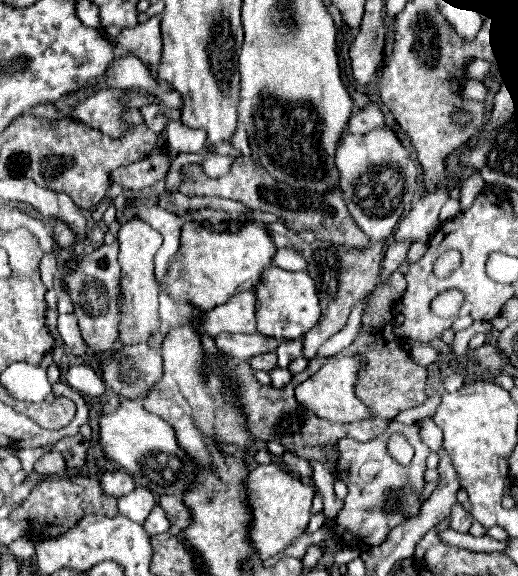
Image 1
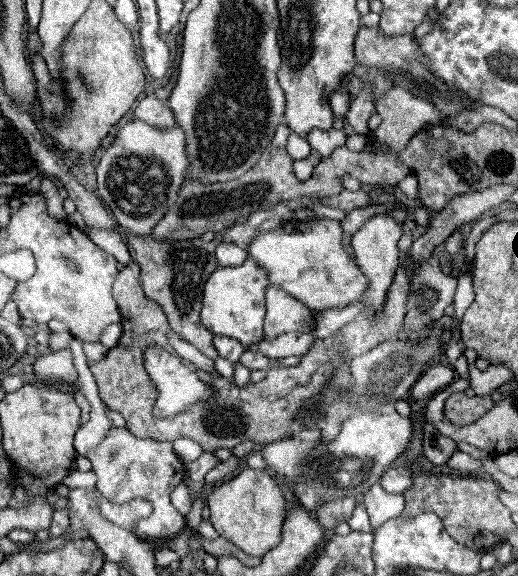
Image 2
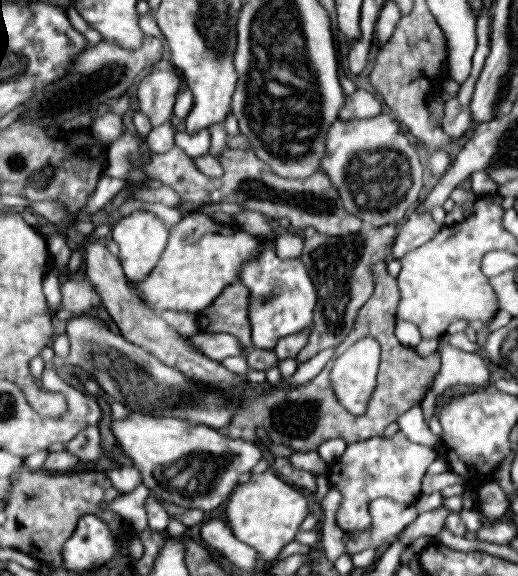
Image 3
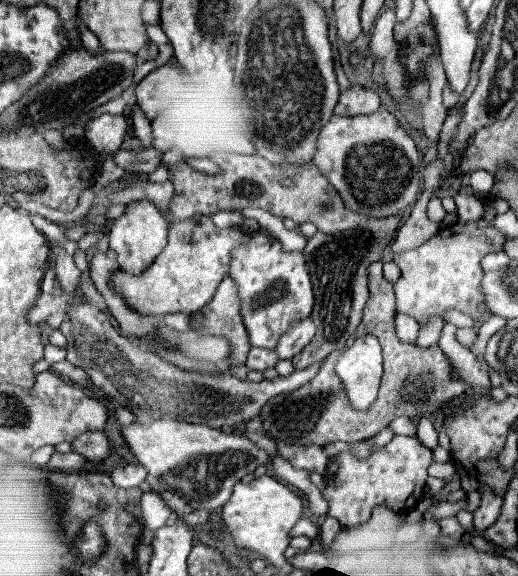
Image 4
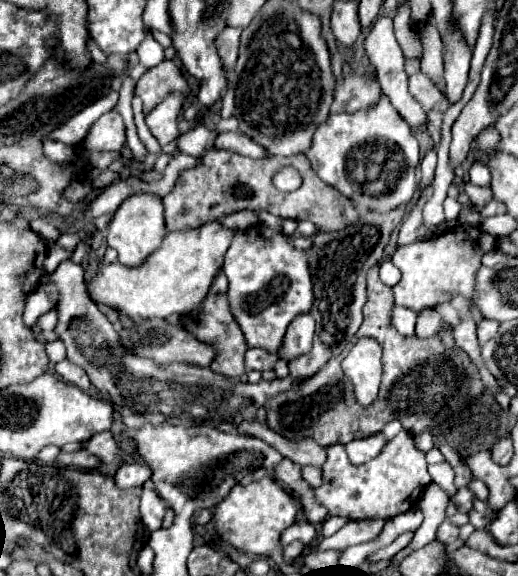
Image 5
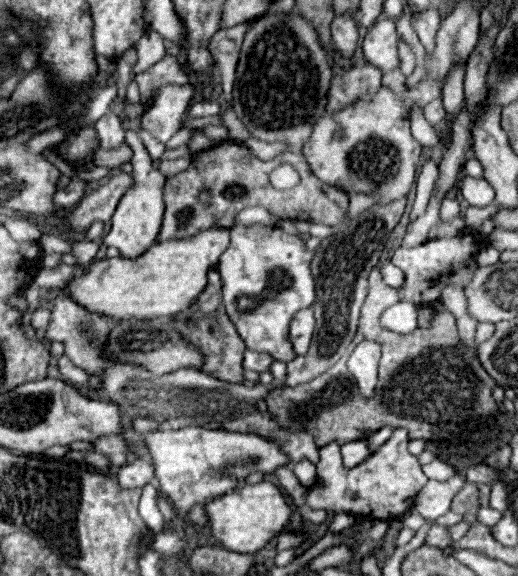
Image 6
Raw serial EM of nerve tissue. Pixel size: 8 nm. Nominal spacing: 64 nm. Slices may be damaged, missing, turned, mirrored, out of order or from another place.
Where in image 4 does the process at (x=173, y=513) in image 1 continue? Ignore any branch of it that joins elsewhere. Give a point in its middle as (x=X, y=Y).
(x=197, y=518)

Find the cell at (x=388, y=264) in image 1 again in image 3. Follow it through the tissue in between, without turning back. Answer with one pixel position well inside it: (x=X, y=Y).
(x=420, y=229)

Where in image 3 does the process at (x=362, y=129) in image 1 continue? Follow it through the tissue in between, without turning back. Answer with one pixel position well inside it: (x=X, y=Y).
(x=363, y=105)

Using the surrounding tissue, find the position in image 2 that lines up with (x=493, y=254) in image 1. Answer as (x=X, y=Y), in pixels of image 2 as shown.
(x=24, y=254)

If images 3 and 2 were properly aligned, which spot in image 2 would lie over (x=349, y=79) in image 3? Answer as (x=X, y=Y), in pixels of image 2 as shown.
(x=168, y=79)

